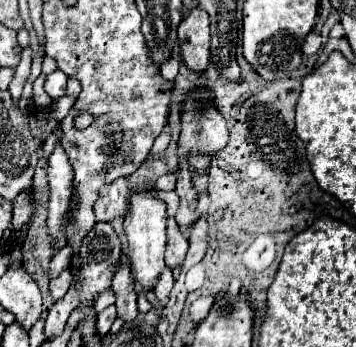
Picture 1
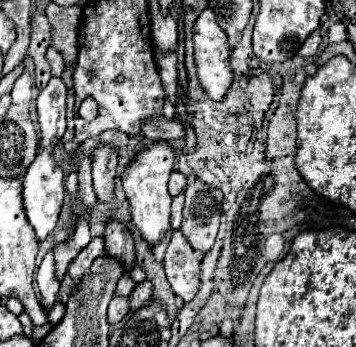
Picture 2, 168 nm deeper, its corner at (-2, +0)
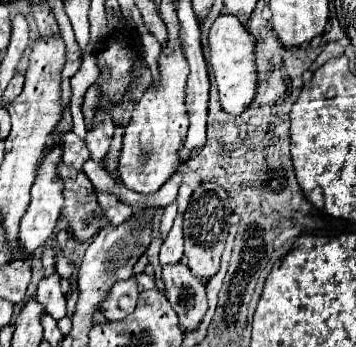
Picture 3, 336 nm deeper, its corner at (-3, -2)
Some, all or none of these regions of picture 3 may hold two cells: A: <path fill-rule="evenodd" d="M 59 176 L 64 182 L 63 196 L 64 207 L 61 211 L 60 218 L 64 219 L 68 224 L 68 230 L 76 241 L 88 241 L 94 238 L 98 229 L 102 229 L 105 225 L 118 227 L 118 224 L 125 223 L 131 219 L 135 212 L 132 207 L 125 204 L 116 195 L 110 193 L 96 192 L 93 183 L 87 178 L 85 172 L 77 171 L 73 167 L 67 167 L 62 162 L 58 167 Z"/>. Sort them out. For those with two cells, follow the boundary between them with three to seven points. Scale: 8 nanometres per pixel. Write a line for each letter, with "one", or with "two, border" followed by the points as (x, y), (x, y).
A: two, border (97, 192), (98, 206), (105, 224)

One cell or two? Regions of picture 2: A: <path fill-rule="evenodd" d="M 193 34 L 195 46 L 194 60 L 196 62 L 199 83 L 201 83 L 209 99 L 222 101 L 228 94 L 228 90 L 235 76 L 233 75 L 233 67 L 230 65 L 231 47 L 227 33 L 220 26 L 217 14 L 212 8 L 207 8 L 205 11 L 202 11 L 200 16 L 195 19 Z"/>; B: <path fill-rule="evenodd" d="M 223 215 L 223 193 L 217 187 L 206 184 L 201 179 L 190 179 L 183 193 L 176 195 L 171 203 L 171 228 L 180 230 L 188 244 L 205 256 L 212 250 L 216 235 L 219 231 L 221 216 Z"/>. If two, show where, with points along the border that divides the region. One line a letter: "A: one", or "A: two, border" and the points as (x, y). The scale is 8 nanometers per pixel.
A: one
B: two, border (183, 193), (184, 201), (180, 229)

